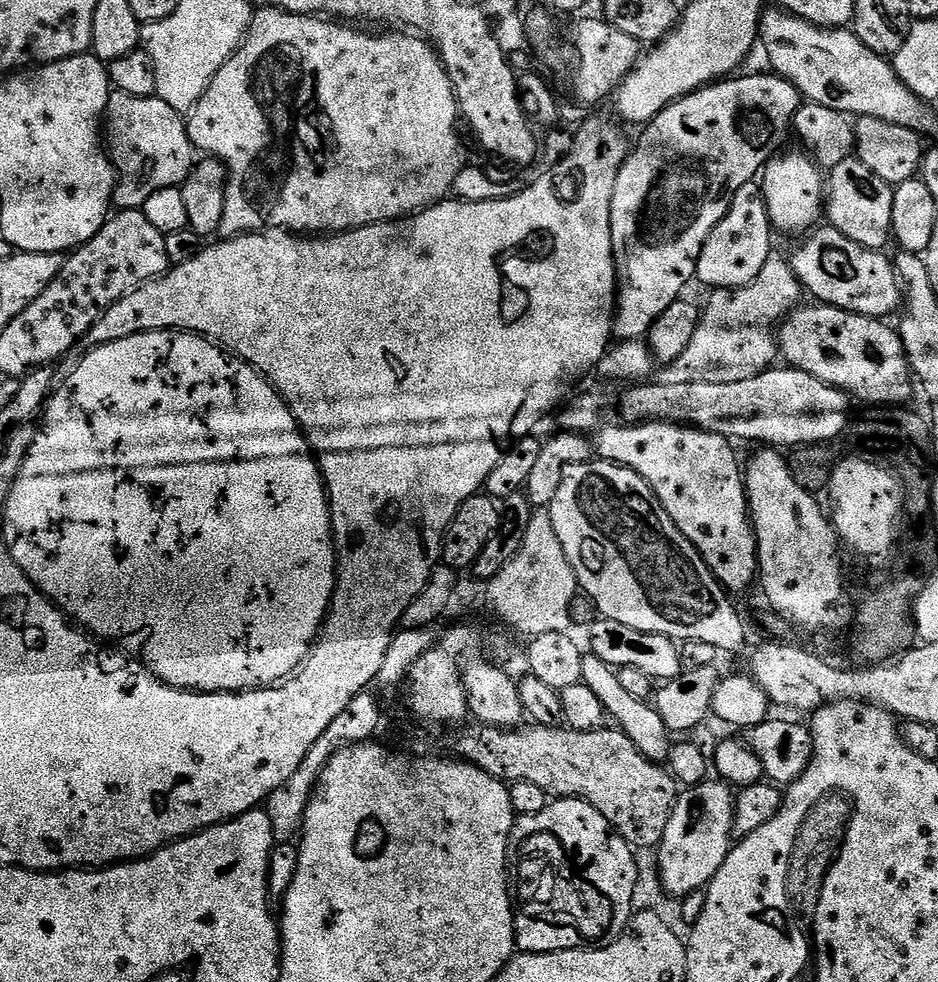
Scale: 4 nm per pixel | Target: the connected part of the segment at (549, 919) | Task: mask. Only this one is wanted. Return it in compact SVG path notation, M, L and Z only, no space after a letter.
M556 798L548 803L546 810L538 814L521 816L508 839L508 887L514 901L514 919L516 921L516 946L520 952L561 952L575 948L599 948L613 944L628 929L628 922L634 915L632 903L636 900L636 856L632 845L621 838L616 829L593 804L575 798Z

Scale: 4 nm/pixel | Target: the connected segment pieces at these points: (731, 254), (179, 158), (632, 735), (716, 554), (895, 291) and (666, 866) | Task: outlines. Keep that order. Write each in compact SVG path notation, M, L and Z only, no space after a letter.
M756 182L742 186L742 190L732 196L730 210L722 218L722 222L718 222L710 238L706 238L706 246L696 263L695 279L701 280L708 290L746 287L754 282L774 251L772 236L774 237L774 229L763 187Z
M117 91L109 95L106 148L116 170L112 203L120 210L143 209L150 194L175 188L192 173L194 145L185 117L156 96L131 96Z
M591 654L585 655L582 662L582 683L590 686L590 690L594 690L594 695L601 700L605 713L611 719L612 716L616 719L615 727L624 732L626 738L630 738L630 742L634 742L634 746L638 746L638 750L644 757L658 765L663 765L667 761L670 751L670 736L662 722L662 714L658 714L649 701L639 700L634 698L634 694L628 693L622 686L622 678L617 669L602 662L602 658Z
M616 424L606 425L596 440L594 436L595 455L611 464L633 468L646 481L666 514L670 514L674 526L696 547L713 577L725 589L755 585L758 580L756 533L752 530L742 464L736 461L729 437L682 424Z
M831 226L817 227L804 239L808 238L797 246L790 263L803 291L816 299L813 301L859 316L888 318L891 312L901 311L900 279L896 277L895 263L889 257L887 260L883 251L858 246L858 242L850 242L850 238Z
M712 778L702 784L693 784L681 791L670 814L670 822L666 822L666 834L658 849L661 886L675 898L707 889L732 848L735 822L733 789L719 779Z

